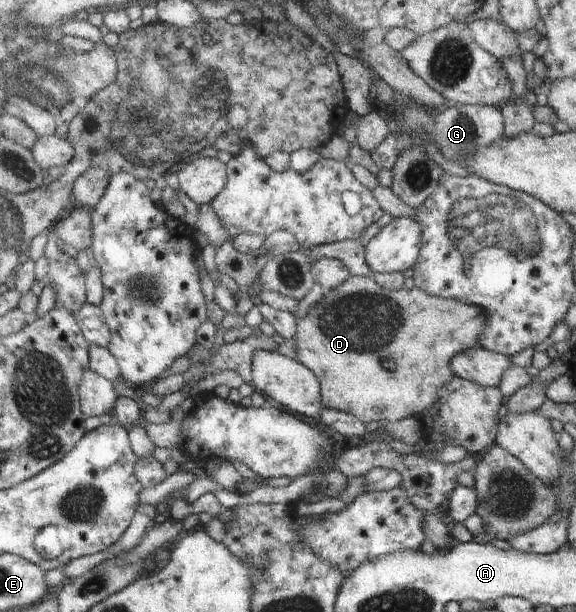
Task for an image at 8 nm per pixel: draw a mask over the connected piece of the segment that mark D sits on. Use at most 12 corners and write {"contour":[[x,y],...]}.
{"contour":[[351,276],[295,334],[324,408],[420,418],[484,312]]}

